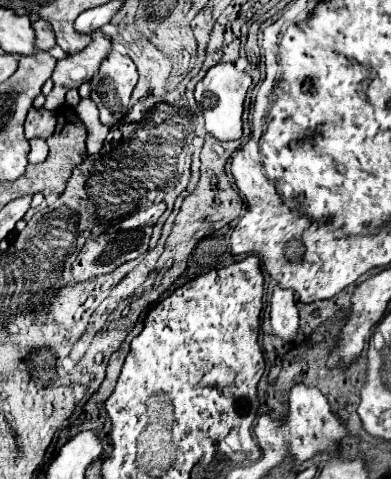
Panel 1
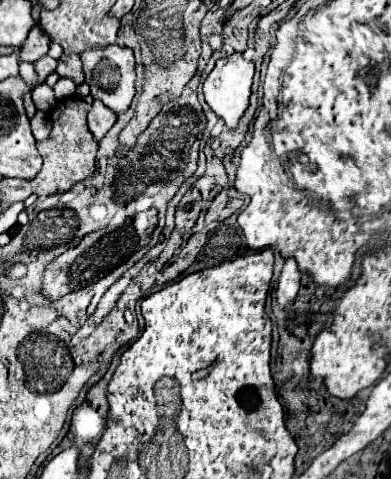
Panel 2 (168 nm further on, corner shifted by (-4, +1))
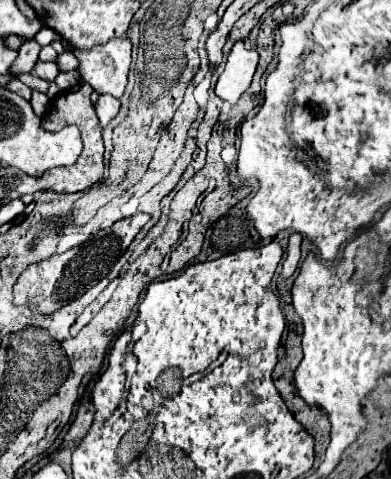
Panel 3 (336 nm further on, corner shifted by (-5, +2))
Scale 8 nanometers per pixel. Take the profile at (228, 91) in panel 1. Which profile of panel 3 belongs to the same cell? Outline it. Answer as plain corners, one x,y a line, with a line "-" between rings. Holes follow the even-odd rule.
241,40
235,42
227,58
225,70
217,80
215,94
229,104
235,104
241,98
241,94
251,86
251,78
255,74
257,62
259,62
259,54
255,50
247,50

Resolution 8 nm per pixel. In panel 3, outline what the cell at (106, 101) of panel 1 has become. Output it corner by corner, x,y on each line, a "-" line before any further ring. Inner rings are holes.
127,36
111,38
107,44
91,50
75,50
79,58
79,72
85,82
99,94
123,96
131,64
131,40

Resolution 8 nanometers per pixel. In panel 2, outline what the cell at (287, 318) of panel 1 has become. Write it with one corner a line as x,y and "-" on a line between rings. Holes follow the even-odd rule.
288,259
284,263
284,269
280,273
280,281
278,281
278,305
280,307
286,307
290,305
296,295
300,291
300,271
296,271
296,261
294,259

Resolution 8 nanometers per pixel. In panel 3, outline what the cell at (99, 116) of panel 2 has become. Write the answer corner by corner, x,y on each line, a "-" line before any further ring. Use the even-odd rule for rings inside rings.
101,94
95,110
97,110
97,116
99,116
99,124
107,126
119,112
119,100
109,96
109,94

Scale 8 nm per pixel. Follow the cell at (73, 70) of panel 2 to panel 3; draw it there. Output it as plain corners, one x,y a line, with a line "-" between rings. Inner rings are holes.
63,52
63,54
59,54
59,58
57,58
57,66
59,66
59,70
61,70
61,72
77,70
79,60
77,60
77,56
75,56
73,52

